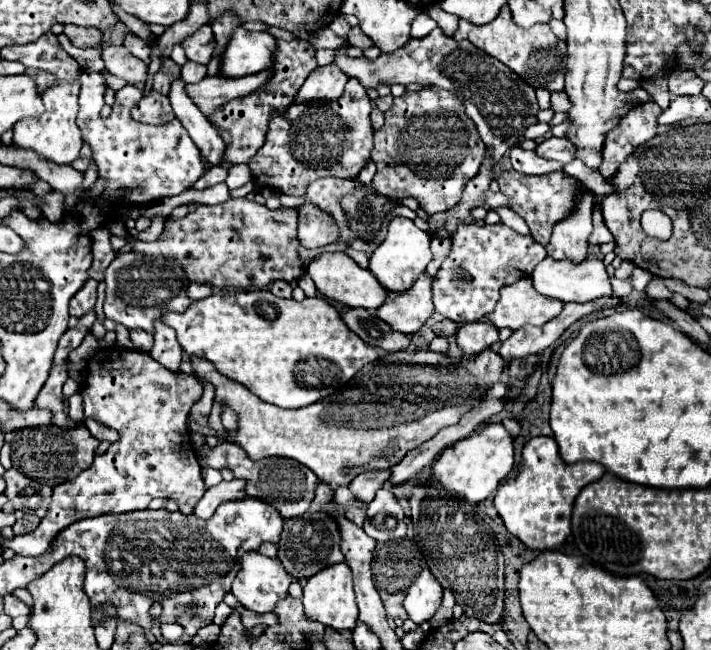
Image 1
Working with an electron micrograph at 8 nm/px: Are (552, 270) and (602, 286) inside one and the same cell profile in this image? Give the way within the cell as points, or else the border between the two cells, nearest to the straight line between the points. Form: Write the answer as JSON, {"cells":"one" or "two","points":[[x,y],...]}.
{"cells":"one","points":[[577,284]]}

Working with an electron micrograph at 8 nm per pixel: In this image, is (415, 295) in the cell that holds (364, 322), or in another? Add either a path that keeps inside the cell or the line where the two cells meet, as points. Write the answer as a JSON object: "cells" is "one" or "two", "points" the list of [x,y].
{"cells":"two","points":[[374,313],[377,319],[382,319],[385,323],[388,323],[395,331],[410,336]]}

